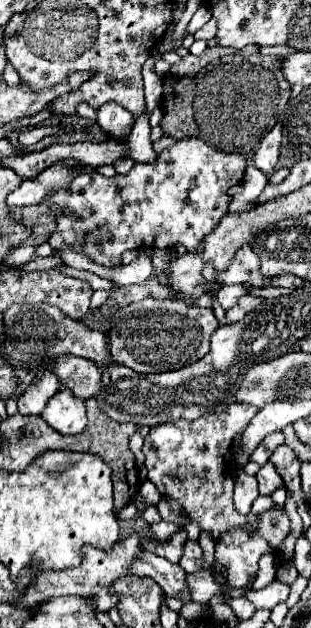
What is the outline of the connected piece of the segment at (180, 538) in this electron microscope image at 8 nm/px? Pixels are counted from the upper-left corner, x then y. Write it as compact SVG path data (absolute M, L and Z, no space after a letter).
M180 529L168 541L148 541L148 537L142 537L142 547L144 547L144 551L152 551L152 553L168 559L170 563L178 563L182 557L184 541L186 541L186 531Z

